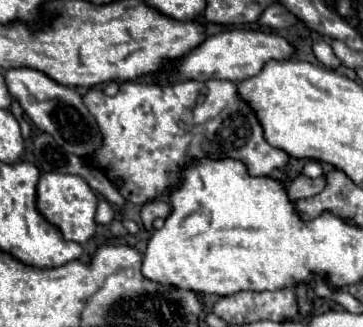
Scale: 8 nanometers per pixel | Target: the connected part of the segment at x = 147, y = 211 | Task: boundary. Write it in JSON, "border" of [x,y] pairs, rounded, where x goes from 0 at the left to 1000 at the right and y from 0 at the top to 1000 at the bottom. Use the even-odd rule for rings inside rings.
{"border":[[[427,609],[427,615],[410,615],[388,633],[388,676],[394,676],[399,700],[416,700],[421,670],[427,664],[460,664],[460,651],[466,651],[466,621]]]}

